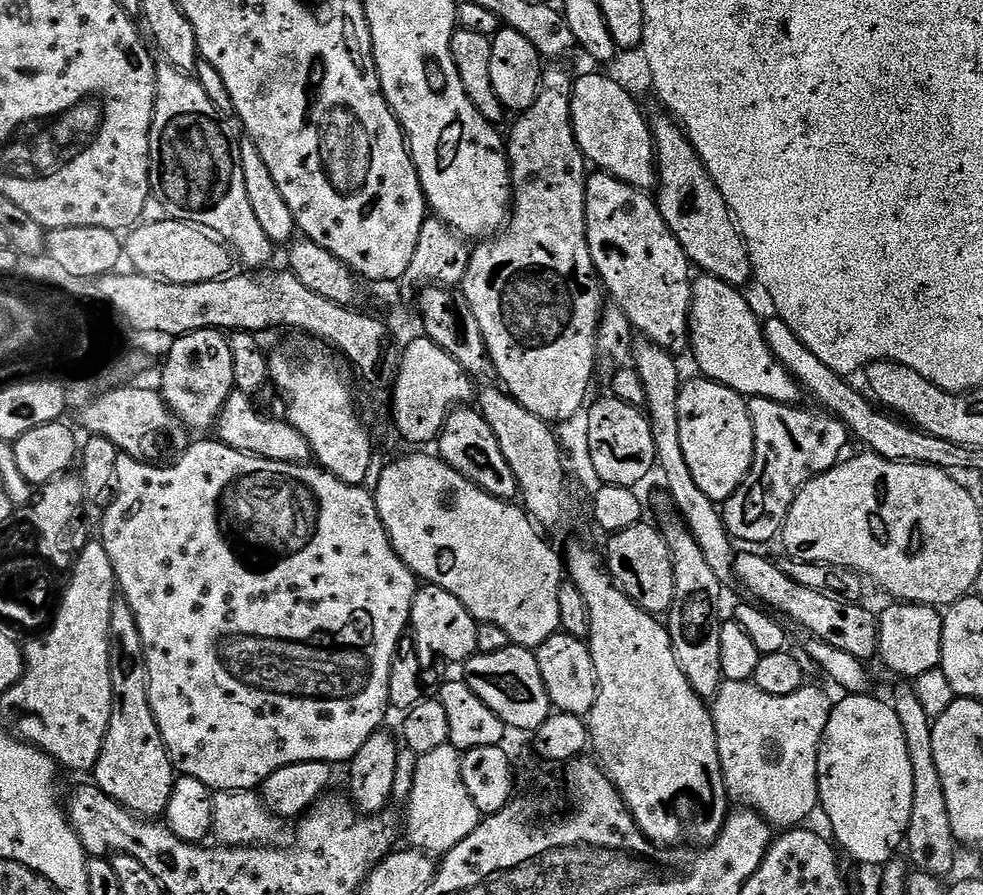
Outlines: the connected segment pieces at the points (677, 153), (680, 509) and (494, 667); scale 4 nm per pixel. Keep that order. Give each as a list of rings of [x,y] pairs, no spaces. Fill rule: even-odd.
[[[653,115],[650,120],[658,165],[658,187],[654,199],[660,207],[662,218],[666,226],[670,226],[674,238],[678,238],[689,261],[701,273],[743,289],[744,283],[753,279],[752,263],[744,237],[722,198],[722,190],[718,190],[714,178],[710,178],[710,170],[706,170],[702,158],[688,141],[687,134],[671,115],[663,115]]]
[[[640,342],[634,348],[634,367],[638,378],[642,378],[642,390],[646,390],[644,408],[652,424],[654,434],[654,450],[658,472],[664,475],[664,484],[668,487],[667,495],[672,501],[672,507],[678,513],[685,526],[694,534],[694,542],[702,550],[710,570],[718,577],[718,582],[725,588],[737,587],[736,557],[737,549],[734,547],[732,535],[726,530],[724,518],[717,501],[706,498],[702,490],[694,482],[690,474],[690,466],[686,466],[686,454],[682,454],[682,437],[678,435],[678,398],[682,387],[680,368],[676,365],[677,357],[659,348],[656,344]]]
[[[510,646],[497,652],[482,652],[471,656],[462,671],[470,690],[474,690],[474,694],[478,694],[478,698],[482,698],[509,729],[535,734],[538,726],[542,726],[554,711],[546,694],[546,682],[542,682],[542,672],[538,670],[535,651]]]

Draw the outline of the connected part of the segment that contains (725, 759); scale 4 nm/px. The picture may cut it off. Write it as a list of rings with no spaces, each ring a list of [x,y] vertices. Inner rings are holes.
[[[724,680],[721,683],[720,688],[716,691],[714,699],[710,704],[710,711],[712,714],[712,721],[714,722],[714,730],[716,731],[716,737],[718,738],[718,758],[722,762],[722,774],[724,775],[724,784],[728,788],[728,795],[733,801],[741,800],[743,807],[745,809],[757,812],[758,815],[764,817],[768,821],[769,825],[775,826],[780,830],[791,830],[797,826],[803,825],[805,823],[804,819],[811,814],[812,811],[817,811],[820,802],[820,787],[818,786],[818,754],[820,753],[820,742],[819,739],[813,738],[813,740],[808,740],[808,691],[807,687],[799,688],[794,694],[766,694],[766,690],[762,690],[754,682],[749,682],[743,680],[742,682],[734,682],[733,680]]]

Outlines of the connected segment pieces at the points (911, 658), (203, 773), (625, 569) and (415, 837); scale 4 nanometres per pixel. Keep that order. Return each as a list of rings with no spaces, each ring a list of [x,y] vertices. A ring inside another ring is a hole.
[[[889,603],[889,608],[879,613],[880,643],[878,660],[900,676],[915,678],[930,670],[939,668],[942,654],[942,626],[944,618],[941,609],[925,604]]]
[[[200,438],[200,441],[198,441],[198,442],[197,442],[197,444],[196,444],[196,441],[195,441],[195,442],[192,442],[192,443],[189,443],[189,446],[188,446],[188,448],[187,448],[187,450],[185,450],[185,452],[182,452],[182,453],[180,453],[180,455],[179,455],[179,457],[178,457],[178,459],[177,459],[177,460],[176,460],[176,461],[175,461],[175,462],[172,462],[172,463],[169,463],[169,464],[168,464],[168,465],[167,465],[167,466],[153,466],[153,465],[152,465],[152,464],[151,464],[151,463],[148,463],[148,462],[145,462],[145,461],[143,461],[143,460],[135,460],[135,458],[134,458],[134,457],[133,457],[133,456],[126,456],[126,455],[123,455],[123,454],[121,454],[121,455],[120,455],[120,457],[119,457],[119,458],[118,458],[118,466],[117,466],[117,467],[116,467],[116,482],[115,482],[115,485],[114,485],[114,495],[113,495],[113,497],[112,497],[112,499],[111,499],[111,500],[109,500],[109,501],[108,501],[108,503],[107,503],[107,505],[106,505],[106,507],[105,507],[105,508],[104,508],[104,509],[103,509],[103,512],[104,512],[104,511],[105,511],[105,512],[104,512],[104,517],[102,517],[102,518],[101,518],[101,520],[100,520],[100,533],[98,533],[98,539],[99,539],[99,541],[100,541],[100,543],[102,543],[102,544],[104,544],[104,545],[105,545],[105,546],[106,546],[106,554],[110,554],[110,562],[111,562],[111,563],[112,563],[112,565],[113,565],[113,566],[114,566],[114,570],[115,570],[115,571],[116,571],[116,583],[117,583],[117,585],[118,585],[118,588],[119,588],[119,591],[120,591],[120,592],[121,592],[121,593],[122,593],[122,596],[123,596],[123,599],[125,599],[125,600],[127,600],[127,601],[128,601],[128,605],[129,605],[129,606],[130,606],[130,610],[134,610],[134,618],[135,618],[135,619],[136,619],[136,621],[137,621],[137,622],[138,622],[138,630],[139,630],[139,631],[140,631],[140,633],[141,633],[141,634],[142,634],[142,642],[143,642],[143,643],[144,643],[144,653],[145,653],[145,654],[146,654],[146,670],[147,670],[147,671],[148,671],[148,693],[149,693],[149,694],[150,694],[150,710],[154,710],[154,718],[155,718],[155,719],[156,719],[156,721],[157,721],[157,722],[158,722],[158,730],[159,730],[159,731],[160,731],[160,733],[161,733],[161,734],[162,734],[162,742],[163,742],[163,743],[164,743],[164,745],[165,745],[165,746],[166,746],[166,750],[167,750],[167,751],[168,751],[168,757],[170,757],[170,758],[171,758],[171,759],[172,759],[172,766],[173,766],[173,769],[175,769],[175,771],[176,771],[176,772],[177,772],[177,773],[179,773],[179,775],[180,775],[180,776],[181,776],[181,777],[184,777],[184,778],[187,778],[187,779],[190,779],[190,780],[197,780],[197,781],[198,781],[198,782],[202,782],[202,783],[203,783],[203,784],[204,784],[204,785],[205,785],[205,786],[207,786],[207,788],[210,788],[210,789],[212,789],[212,791],[213,791],[213,793],[217,793],[217,792],[225,792],[225,791],[226,791],[226,790],[256,790],[256,789],[259,789],[259,788],[260,788],[260,787],[261,787],[261,785],[263,785],[263,782],[264,782],[264,780],[265,780],[265,779],[266,779],[266,778],[270,778],[270,774],[274,774],[274,773],[275,773],[275,772],[277,772],[277,771],[278,771],[278,770],[282,770],[282,769],[283,769],[283,768],[285,768],[285,767],[286,767],[286,766],[290,766],[290,765],[291,765],[291,764],[297,764],[297,763],[298,763],[298,762],[326,762],[326,763],[327,763],[327,764],[331,764],[331,765],[333,765],[333,766],[339,766],[339,764],[340,764],[340,763],[342,763],[342,762],[343,762],[343,760],[344,760],[344,763],[345,763],[345,762],[351,762],[351,761],[352,761],[352,759],[353,759],[353,758],[354,758],[354,754],[358,754],[358,750],[362,750],[362,745],[364,745],[364,744],[365,744],[365,742],[366,742],[366,738],[370,738],[370,737],[371,737],[371,736],[372,736],[372,735],[374,735],[374,734],[375,734],[375,733],[376,733],[376,732],[379,732],[379,731],[381,731],[381,728],[382,728],[382,725],[383,725],[383,724],[380,724],[380,723],[382,723],[382,722],[383,722],[383,720],[384,720],[384,711],[386,711],[386,710],[387,710],[387,711],[389,711],[389,708],[390,708],[390,705],[389,705],[389,703],[388,703],[388,683],[389,683],[389,682],[390,682],[390,666],[391,666],[391,665],[392,665],[392,660],[393,660],[393,658],[395,658],[395,657],[396,657],[396,648],[397,648],[397,646],[399,646],[399,644],[400,644],[400,640],[401,640],[401,638],[403,638],[403,637],[404,637],[404,635],[405,635],[405,634],[406,634],[406,633],[407,633],[407,632],[408,632],[408,631],[409,631],[409,628],[410,628],[410,621],[411,621],[411,618],[412,618],[412,603],[413,603],[413,602],[414,602],[414,598],[415,598],[415,597],[416,597],[416,590],[417,590],[417,587],[418,587],[418,577],[417,577],[417,576],[416,576],[416,575],[415,575],[415,574],[413,574],[413,572],[412,572],[412,571],[411,571],[411,570],[409,570],[409,568],[408,568],[408,567],[407,567],[407,566],[406,566],[406,562],[402,562],[402,558],[401,558],[401,557],[400,557],[400,556],[399,556],[399,555],[398,555],[398,554],[397,554],[397,552],[396,552],[396,551],[395,551],[395,550],[394,550],[394,546],[393,546],[393,545],[392,545],[392,543],[391,543],[391,542],[390,542],[390,538],[389,538],[389,537],[388,537],[388,531],[387,531],[387,530],[386,530],[386,526],[385,526],[385,525],[384,525],[384,523],[383,523],[383,522],[382,522],[382,518],[381,518],[381,517],[380,517],[380,515],[379,515],[379,514],[378,514],[378,506],[377,506],[377,505],[376,505],[376,497],[375,497],[375,495],[373,495],[373,493],[370,493],[370,492],[368,492],[368,491],[366,491],[366,489],[364,489],[364,488],[362,488],[362,487],[361,487],[361,485],[359,485],[359,484],[347,484],[347,483],[346,483],[346,482],[342,482],[342,481],[341,481],[341,480],[339,480],[339,479],[338,479],[338,477],[337,477],[337,476],[335,476],[335,475],[334,475],[334,474],[330,474],[330,473],[329,473],[329,472],[328,472],[328,471],[326,471],[326,470],[325,470],[325,468],[321,468],[321,467],[319,467],[319,466],[313,466],[313,465],[312,465],[312,464],[311,464],[311,463],[307,463],[307,464],[291,464],[291,463],[290,463],[290,462],[278,462],[278,461],[277,461],[277,460],[267,460],[267,459],[266,459],[266,458],[262,458],[262,457],[261,457],[261,456],[250,456],[250,455],[248,455],[248,453],[246,453],[246,452],[239,452],[239,451],[238,451],[238,450],[234,450],[234,449],[233,449],[233,448],[231,448],[231,447],[230,447],[230,446],[226,446],[226,445],[225,445],[225,444],[221,444],[221,443],[220,443],[220,441],[219,441],[219,439],[216,439],[216,438],[212,438],[212,440],[204,440],[204,439],[208,439],[208,438]]]
[[[641,522],[630,526],[627,530],[611,533],[608,540],[608,556],[606,552],[606,567],[608,575],[614,583],[642,610],[653,614],[666,614],[672,609],[674,602],[674,562],[670,558],[670,546],[666,546],[666,538],[655,523]]]
[[[443,744],[428,754],[415,759],[416,766],[412,776],[412,790],[408,802],[408,824],[406,820],[406,838],[408,836],[411,847],[424,851],[432,856],[443,856],[453,849],[458,842],[474,832],[482,819],[480,811],[471,801],[463,785],[461,772],[462,754],[452,744]]]

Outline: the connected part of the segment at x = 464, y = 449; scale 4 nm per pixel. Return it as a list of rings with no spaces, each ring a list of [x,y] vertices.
[[[457,406],[449,412],[438,437],[439,444],[440,459],[491,496],[511,501],[517,495],[514,470],[510,470],[510,462],[506,462],[505,456],[502,455],[502,446],[498,446],[498,438],[494,438],[494,430],[490,430],[490,426],[475,407]]]

